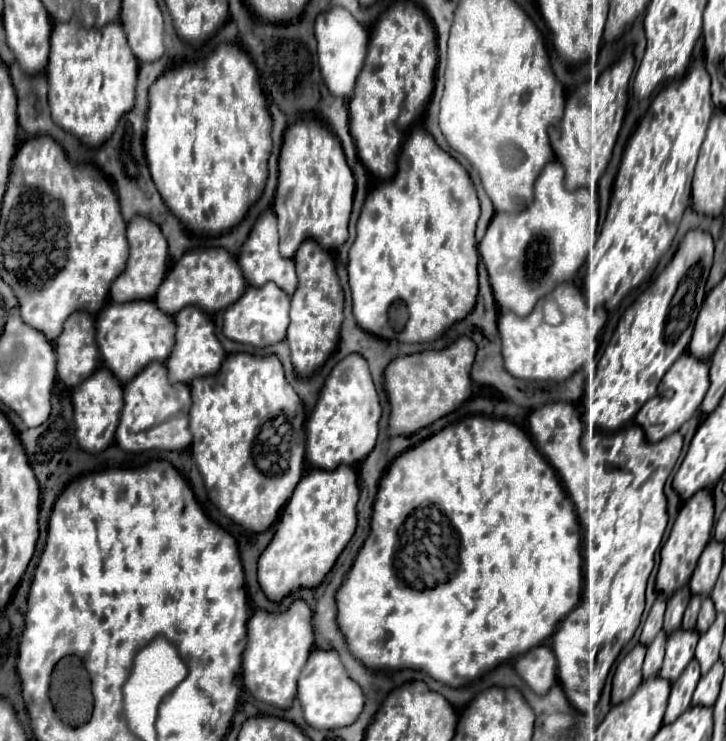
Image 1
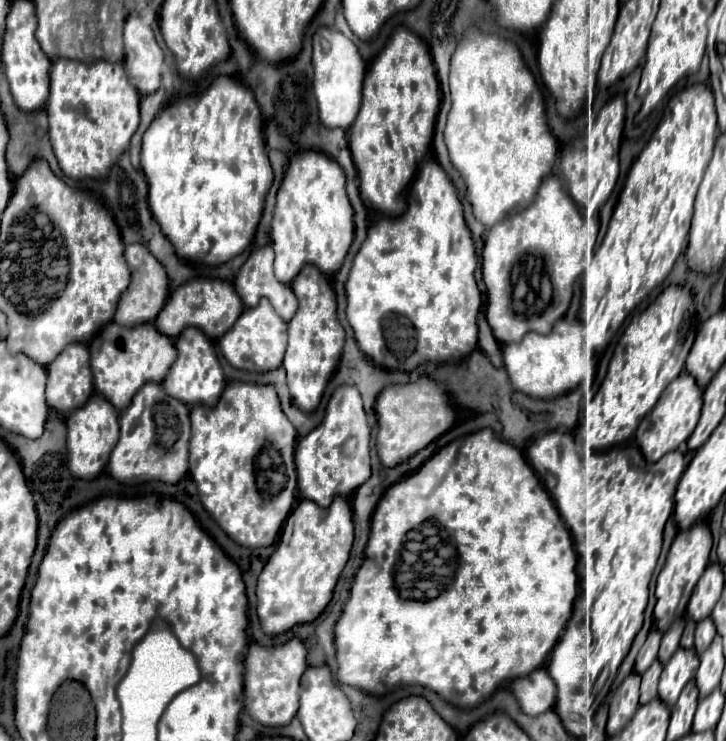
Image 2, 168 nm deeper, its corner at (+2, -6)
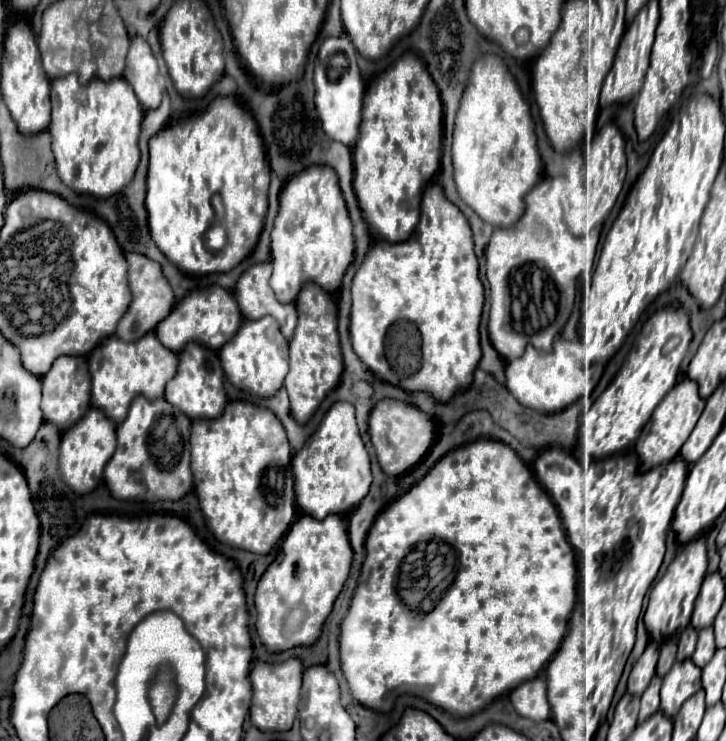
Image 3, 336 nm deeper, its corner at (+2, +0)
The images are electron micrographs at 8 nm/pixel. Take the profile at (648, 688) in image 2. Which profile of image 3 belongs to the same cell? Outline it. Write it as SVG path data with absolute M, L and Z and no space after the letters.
M655 676L641 696L641 712L639 712L639 722L645 722L649 716L653 716L659 710L659 690L661 690L661 678Z

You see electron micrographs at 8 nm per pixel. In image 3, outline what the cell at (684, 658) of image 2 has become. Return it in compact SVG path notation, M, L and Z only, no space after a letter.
M691 660L675 662L669 674L663 678L661 688L661 712L667 718L673 718L683 702L701 690L701 668L697 668Z

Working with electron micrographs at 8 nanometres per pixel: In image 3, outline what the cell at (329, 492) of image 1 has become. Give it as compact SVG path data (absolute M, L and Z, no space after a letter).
M301 516L285 536L277 560L261 576L255 592L257 634L269 652L311 646L319 640L323 622L349 576L353 550L341 516L325 520Z

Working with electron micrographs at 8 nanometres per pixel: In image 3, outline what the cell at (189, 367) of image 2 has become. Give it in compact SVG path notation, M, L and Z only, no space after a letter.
M191 344L183 354L179 354L179 370L175 378L165 388L165 400L181 410L189 420L201 420L201 418L219 418L227 404L227 394L223 388L223 368L219 366L219 358L215 352Z

